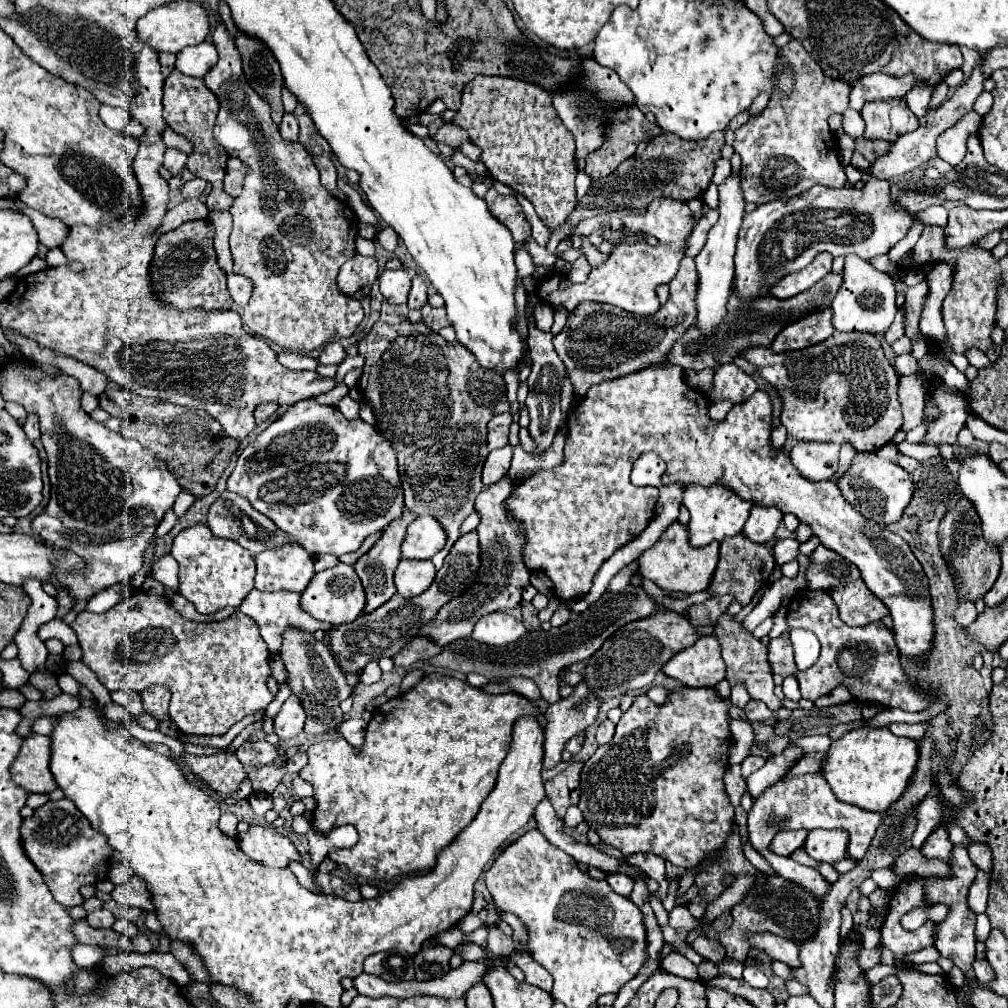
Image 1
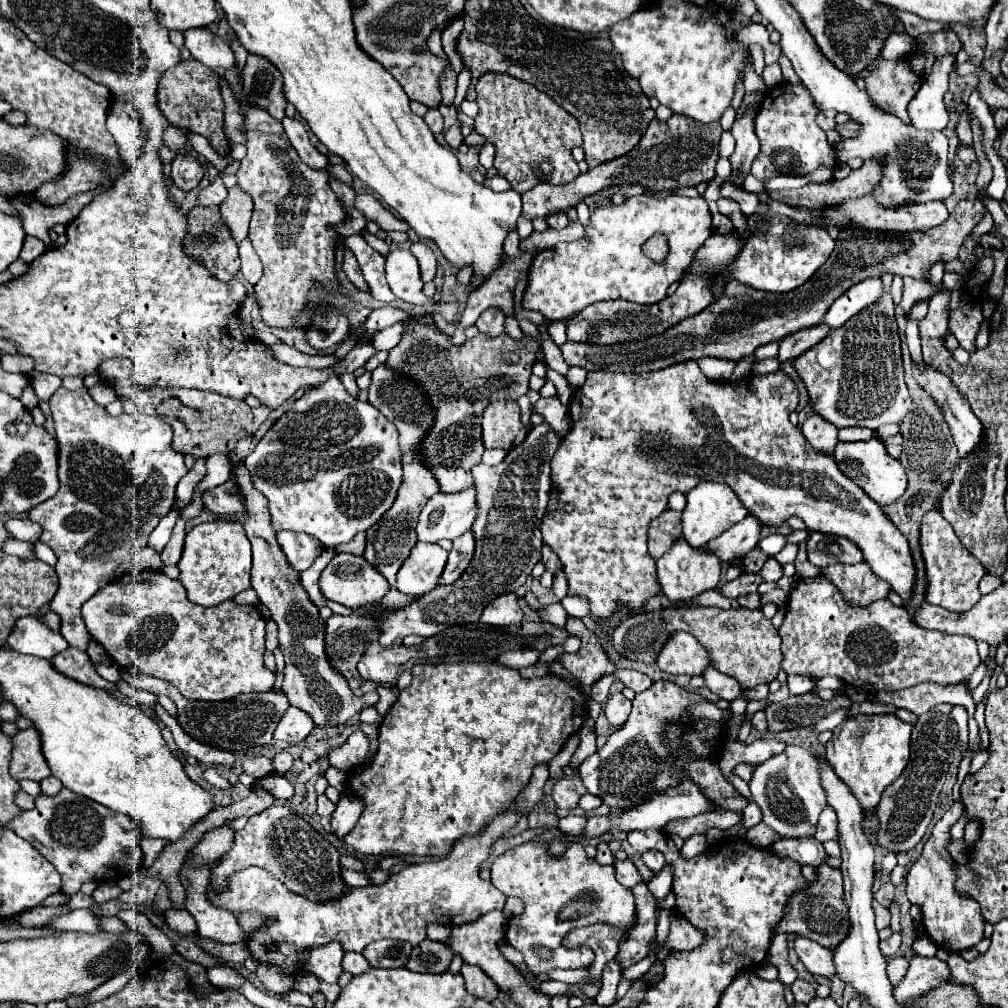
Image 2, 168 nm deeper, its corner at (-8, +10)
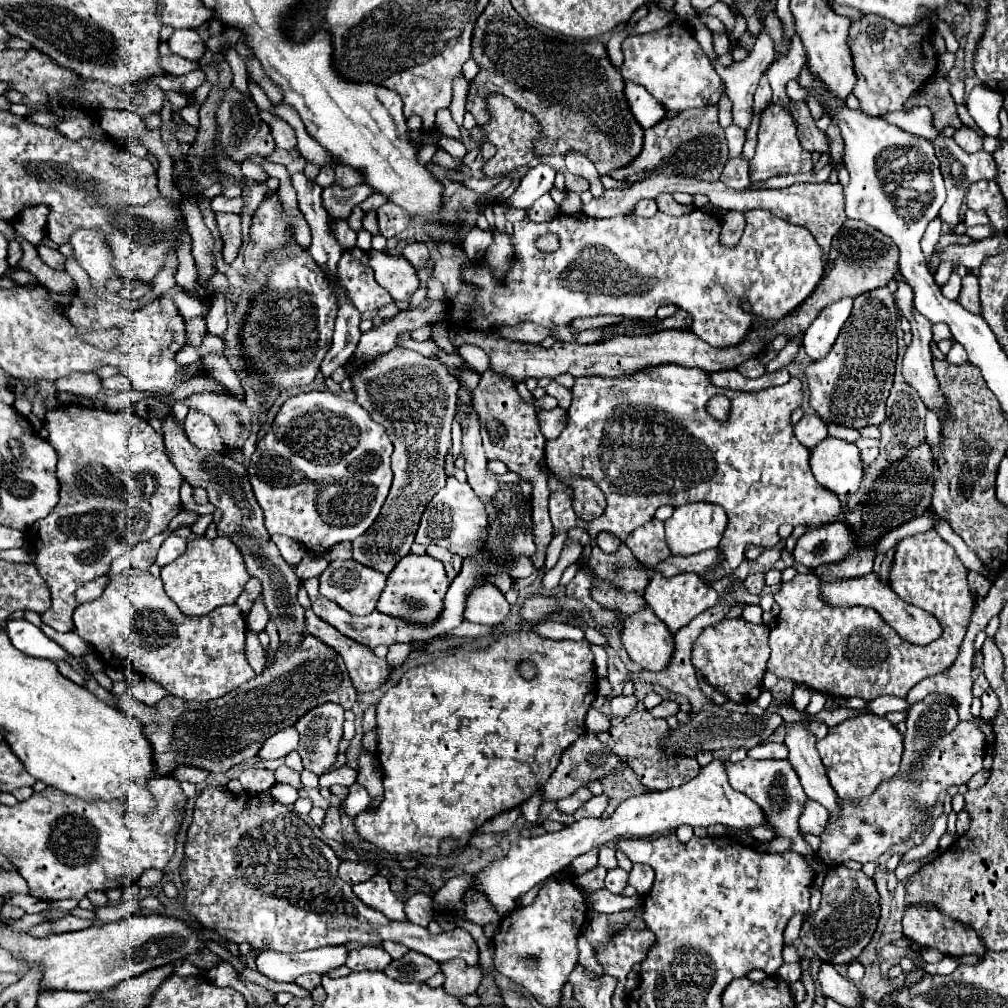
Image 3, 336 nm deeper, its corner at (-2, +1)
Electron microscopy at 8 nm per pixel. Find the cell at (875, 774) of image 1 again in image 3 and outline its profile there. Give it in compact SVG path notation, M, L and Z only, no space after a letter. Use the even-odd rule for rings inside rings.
M860 714L856 718L848 718L842 724L830 728L828 734L816 742L816 748L820 752L820 758L826 766L828 780L830 780L832 788L836 790L836 794L842 800L862 800L862 798L868 798L870 794L874 794L874 790L882 782L886 782L888 778L892 778L898 772L900 758L902 758L902 734L886 718L874 716L874 714Z

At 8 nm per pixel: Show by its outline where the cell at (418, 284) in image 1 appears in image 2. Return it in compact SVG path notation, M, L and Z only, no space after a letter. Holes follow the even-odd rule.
M412 243L410 251L414 253L414 257L416 257L418 263L420 263L420 273L422 273L424 283L432 281L432 279L434 279L434 273L436 273L436 267L438 267L434 251L432 251L430 247L426 247L424 243Z

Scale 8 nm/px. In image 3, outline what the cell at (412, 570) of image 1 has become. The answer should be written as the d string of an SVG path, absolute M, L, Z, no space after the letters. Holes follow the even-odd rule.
M408 554L398 562L398 566L388 574L388 584L378 600L378 610L404 618L406 622L432 622L442 610L442 598L450 586L444 566L440 560L424 554Z

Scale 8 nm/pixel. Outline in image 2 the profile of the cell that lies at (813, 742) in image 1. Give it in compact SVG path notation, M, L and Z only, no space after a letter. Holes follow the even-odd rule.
M864 701L862 703L853 703L848 710L848 717L853 717L857 714L885 714L894 713L897 708L893 705L886 705L880 703L873 703L870 701Z

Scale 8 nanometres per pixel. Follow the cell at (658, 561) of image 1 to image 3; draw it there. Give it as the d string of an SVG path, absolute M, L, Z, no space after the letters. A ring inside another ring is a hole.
M654 572L650 578L650 584L644 590L644 598L646 598L648 606L652 608L652 612L670 628L672 634L676 634L694 616L698 616L700 612L708 610L710 606L714 606L718 602L716 590L710 584L706 584L704 578L698 574L678 574L674 578L666 578L666 576Z

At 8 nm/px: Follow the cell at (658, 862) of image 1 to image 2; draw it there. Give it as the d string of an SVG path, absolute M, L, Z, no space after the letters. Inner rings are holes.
M644 853L644 855L642 855L642 861L644 861L644 863L650 867L650 871L654 871L654 873L658 873L658 871L666 865L662 853L656 853L656 855L648 855L648 853Z

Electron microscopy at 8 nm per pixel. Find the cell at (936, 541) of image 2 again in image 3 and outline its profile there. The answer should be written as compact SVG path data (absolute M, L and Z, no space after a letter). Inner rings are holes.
M928 530L922 534L908 536L898 544L894 566L890 572L890 584L900 598L912 602L922 610L928 610L942 622L944 634L942 638L938 638L938 642L932 642L928 646L908 644L904 638L896 634L896 630L890 624L886 624L886 620L876 610L866 606L852 606L852 608L830 606L818 596L820 580L816 576L796 574L790 582L782 582L782 590L774 596L774 600L780 604L780 614L778 614L778 624L770 632L772 654L768 662L768 672L772 672L776 678L784 678L794 684L804 684L822 694L830 692L830 696L844 696L844 698L858 696L866 702L882 694L904 698L908 690L914 688L920 680L946 672L958 658L976 604L976 598L968 586L968 568L962 564L956 550L948 542L944 542L934 530Z

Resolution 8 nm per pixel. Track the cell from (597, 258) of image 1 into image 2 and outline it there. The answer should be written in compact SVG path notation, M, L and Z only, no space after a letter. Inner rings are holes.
M672 115L664 123L654 119L648 125L640 143L624 157L618 157L608 161L606 165L588 169L568 185L552 185L548 181L542 181L534 189L526 191L522 195L522 203L524 203L522 217L532 221L534 217L546 217L548 213L568 211L570 207L576 207L576 203L582 201L586 195L592 195L612 185L638 183L648 191L696 187L698 183L710 181L716 175L716 163L720 157L718 155L720 133L722 133L722 127L718 121L714 121L712 125L700 125L700 121L692 121L690 117L676 117L676 115Z

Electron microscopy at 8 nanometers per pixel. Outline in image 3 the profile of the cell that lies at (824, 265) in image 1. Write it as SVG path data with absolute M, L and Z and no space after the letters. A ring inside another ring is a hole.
M694 210L682 216L670 216L664 212L656 212L652 218L640 218L634 214L624 214L624 216L614 216L614 218L590 218L590 216L564 216L560 214L558 218L554 218L550 224L534 224L534 222L518 222L514 224L514 236L512 236L512 244L514 244L514 260L512 260L512 270L508 272L504 284L498 284L492 274L490 268L486 264L482 264L478 270L470 268L470 270L462 270L462 280L464 280L464 288L458 292L458 296L454 298L452 306L448 308L448 322L454 326L468 326L468 328L476 328L476 330L492 330L492 328L500 328L500 326L514 326L520 322L534 322L540 326L552 326L552 324L568 324L574 318L584 318L584 316L620 316L620 318L628 318L628 320L652 320L656 316L656 310L662 304L676 304L678 308L688 310L694 316L692 322L692 332L698 334L702 340L706 340L712 346L732 346L738 344L740 340L744 340L744 336L748 334L750 326L752 326L752 316L760 316L766 320L778 320L782 316L786 316L790 310L794 310L802 300L806 300L812 290L816 288L816 284L820 282L822 274L824 274L824 250L822 246L816 242L816 238L802 226L794 226L788 224L782 218L776 218L774 214L766 212L766 210L750 210L746 212L746 230L740 238L740 242L734 248L724 248L718 244L718 236L720 236L720 220L716 216L708 216L702 210ZM544 234L556 234L560 238L560 248L556 252L542 252L536 246L536 240ZM748 302L752 306L752 314L742 310L742 304Z

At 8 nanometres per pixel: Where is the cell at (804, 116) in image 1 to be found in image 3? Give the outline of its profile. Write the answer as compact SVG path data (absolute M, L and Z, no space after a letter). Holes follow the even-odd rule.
M768 104L760 116L756 154L750 160L750 180L758 182L778 174L800 174L810 170L812 170L812 158L810 158L810 152L800 146L798 128L792 114L780 104Z

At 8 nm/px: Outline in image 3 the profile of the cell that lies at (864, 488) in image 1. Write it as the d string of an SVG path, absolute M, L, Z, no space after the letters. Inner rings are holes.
M826 438L810 450L810 466L814 478L838 496L858 492L864 478L858 446L838 438Z

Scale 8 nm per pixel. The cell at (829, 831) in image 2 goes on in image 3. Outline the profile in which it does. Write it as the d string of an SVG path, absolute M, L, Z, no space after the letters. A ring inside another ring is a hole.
M808 800L806 810L804 810L802 818L800 818L800 830L806 832L806 834L820 836L826 830L826 824L828 824L826 808L818 806L818 802L814 802L814 800Z

